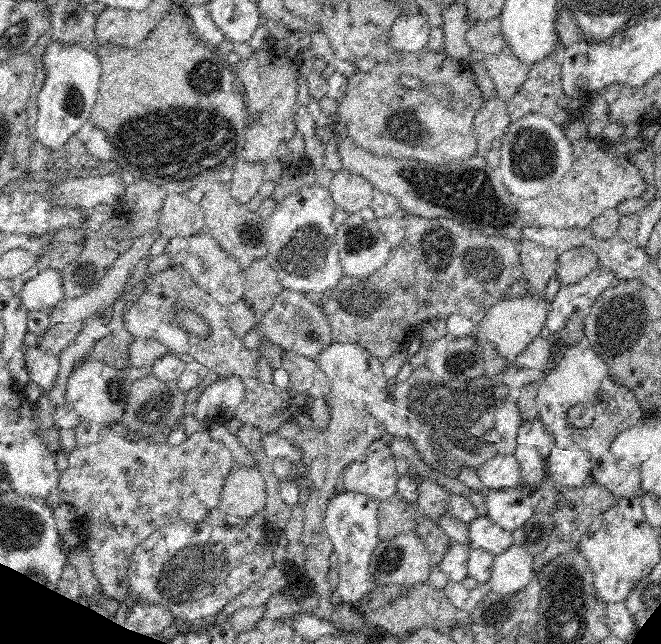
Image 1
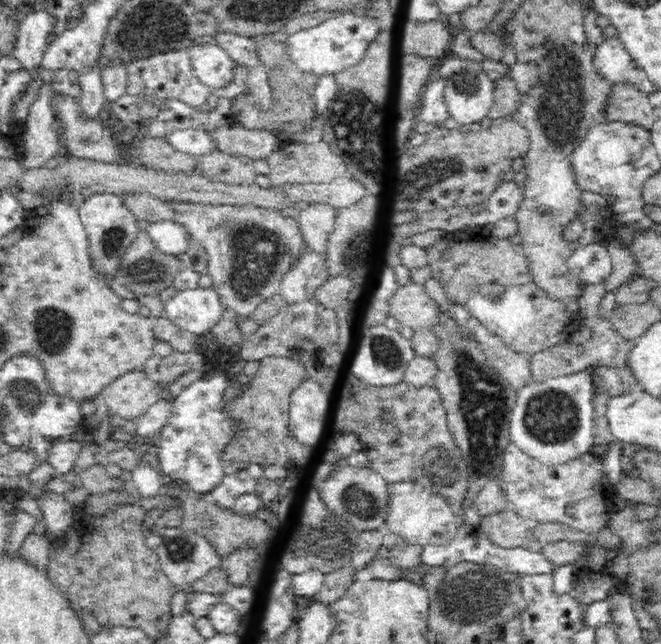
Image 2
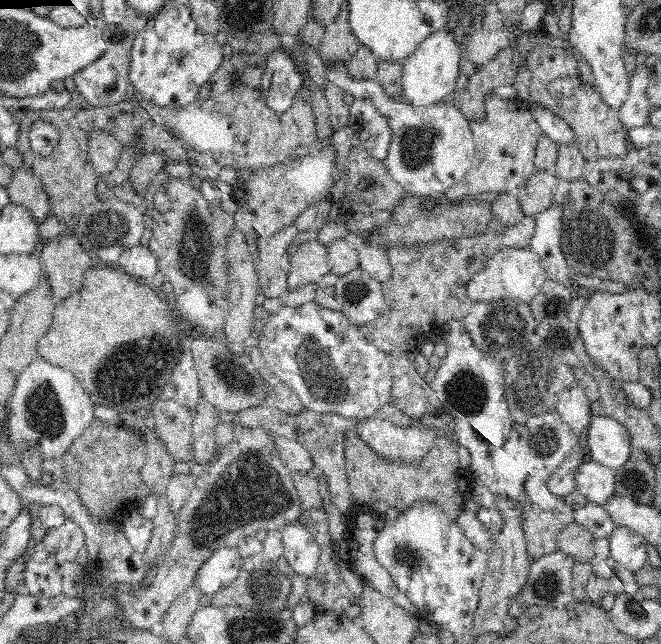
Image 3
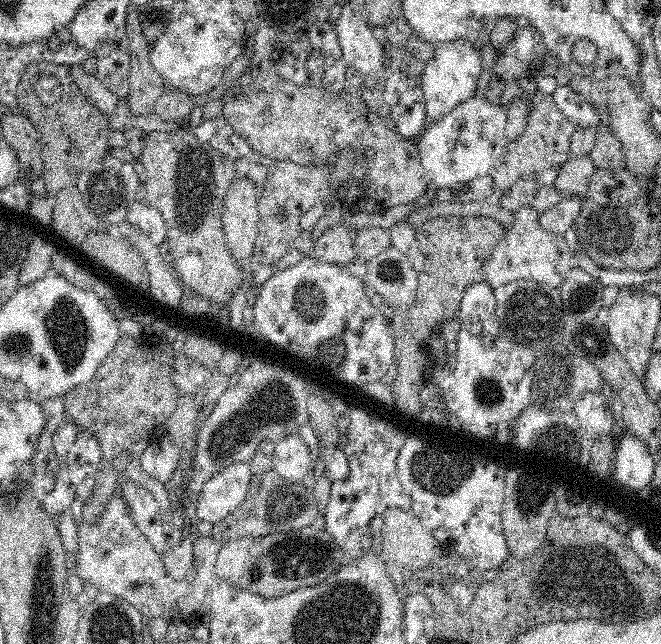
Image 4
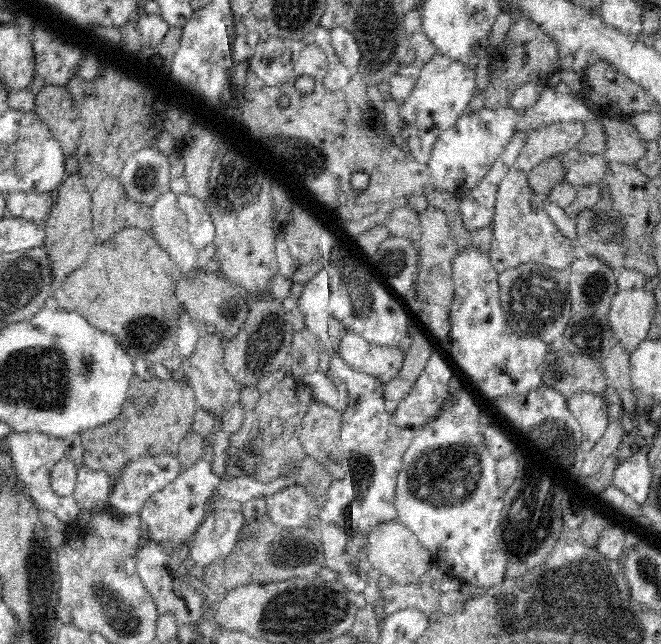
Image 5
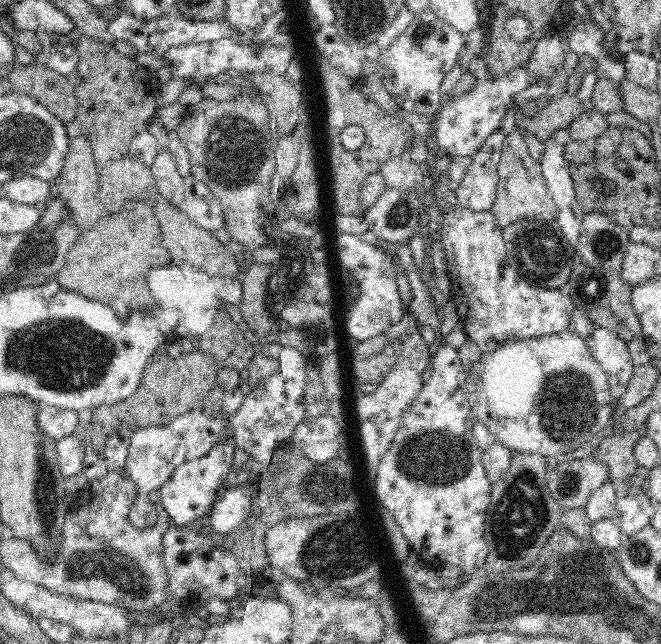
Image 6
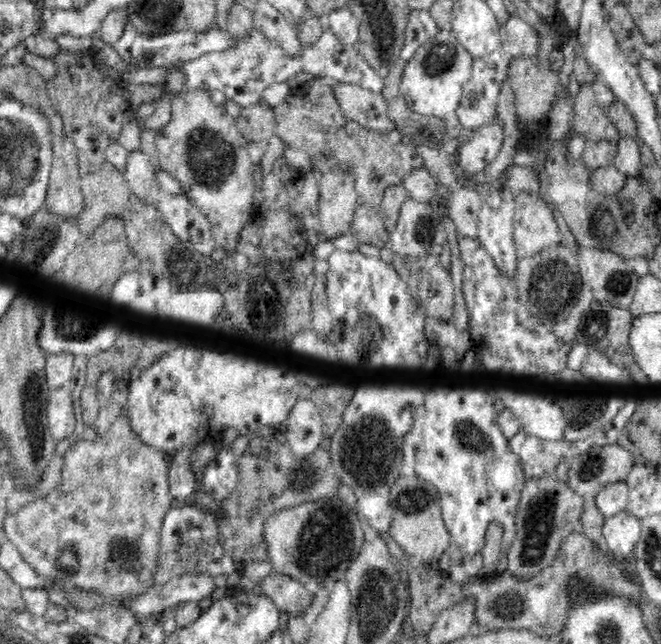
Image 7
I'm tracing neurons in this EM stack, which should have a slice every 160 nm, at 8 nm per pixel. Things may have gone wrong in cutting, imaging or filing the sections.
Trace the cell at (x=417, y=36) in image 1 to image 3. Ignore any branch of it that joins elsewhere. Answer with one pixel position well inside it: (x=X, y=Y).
(x=282, y=82)

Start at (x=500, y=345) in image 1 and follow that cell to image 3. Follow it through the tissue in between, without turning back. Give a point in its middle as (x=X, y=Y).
(x=517, y=275)

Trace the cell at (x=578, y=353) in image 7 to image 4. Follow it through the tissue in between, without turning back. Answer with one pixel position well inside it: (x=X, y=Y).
(x=592, y=411)

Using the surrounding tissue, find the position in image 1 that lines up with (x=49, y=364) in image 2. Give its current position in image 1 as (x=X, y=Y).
(x=179, y=537)

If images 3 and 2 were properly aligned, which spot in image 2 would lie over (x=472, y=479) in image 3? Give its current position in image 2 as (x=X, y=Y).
(x=289, y=475)

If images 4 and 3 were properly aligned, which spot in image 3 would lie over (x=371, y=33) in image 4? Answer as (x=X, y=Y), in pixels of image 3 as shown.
(x=340, y=48)

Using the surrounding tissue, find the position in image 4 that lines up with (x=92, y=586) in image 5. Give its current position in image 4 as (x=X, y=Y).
(x=95, y=548)

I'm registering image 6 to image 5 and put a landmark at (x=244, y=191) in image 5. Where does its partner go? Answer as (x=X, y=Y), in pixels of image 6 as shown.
(x=240, y=175)

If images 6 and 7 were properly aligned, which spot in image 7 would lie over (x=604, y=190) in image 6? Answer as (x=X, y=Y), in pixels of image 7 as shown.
(x=610, y=226)

